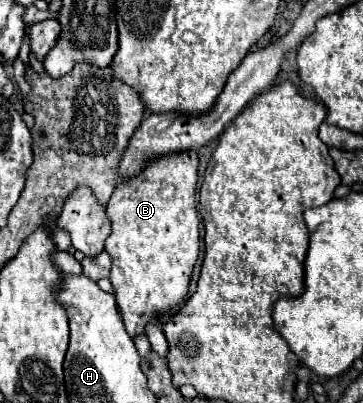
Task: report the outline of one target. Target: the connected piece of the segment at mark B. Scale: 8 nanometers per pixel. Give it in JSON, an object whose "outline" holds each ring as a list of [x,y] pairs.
{"outline":[[[179,151],[147,161],[143,169],[117,185],[107,201],[111,235],[105,251],[113,259],[111,283],[127,333],[145,333],[145,325],[173,305],[181,305],[189,291],[189,279],[199,255],[197,217],[197,151]]]}

